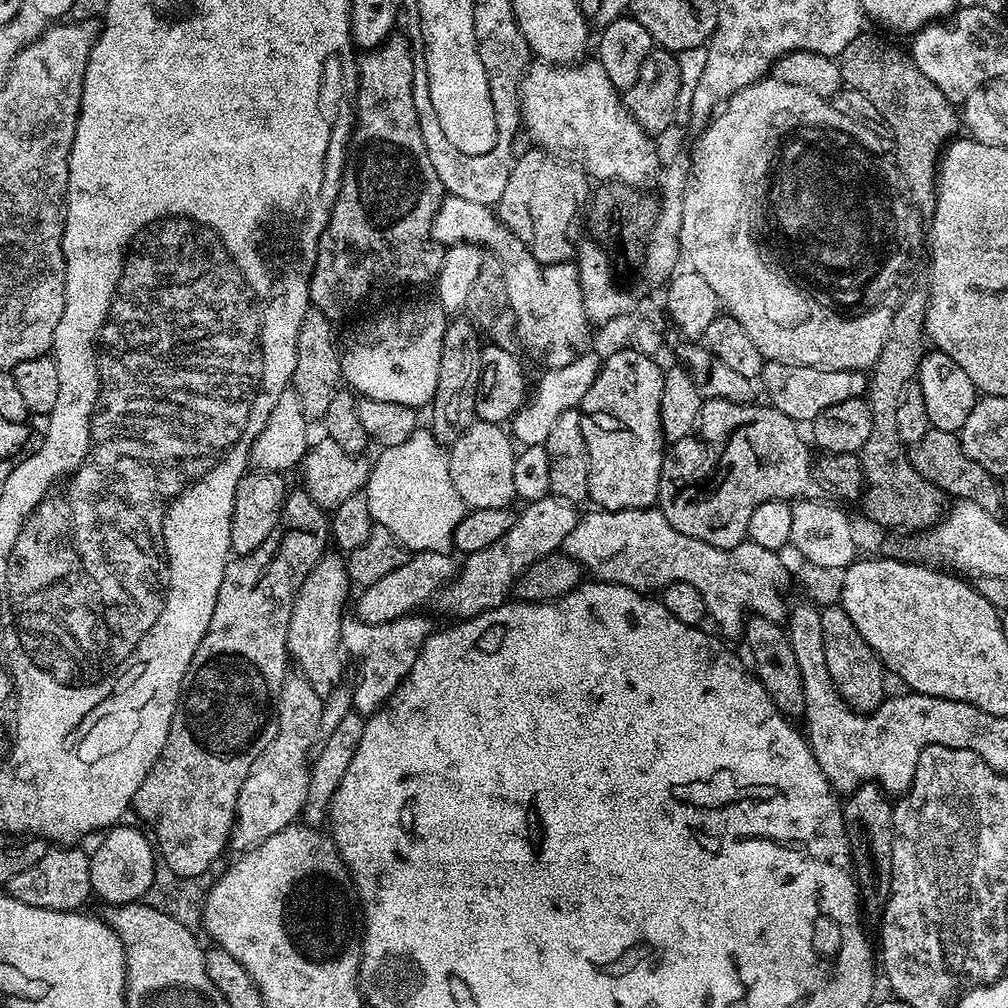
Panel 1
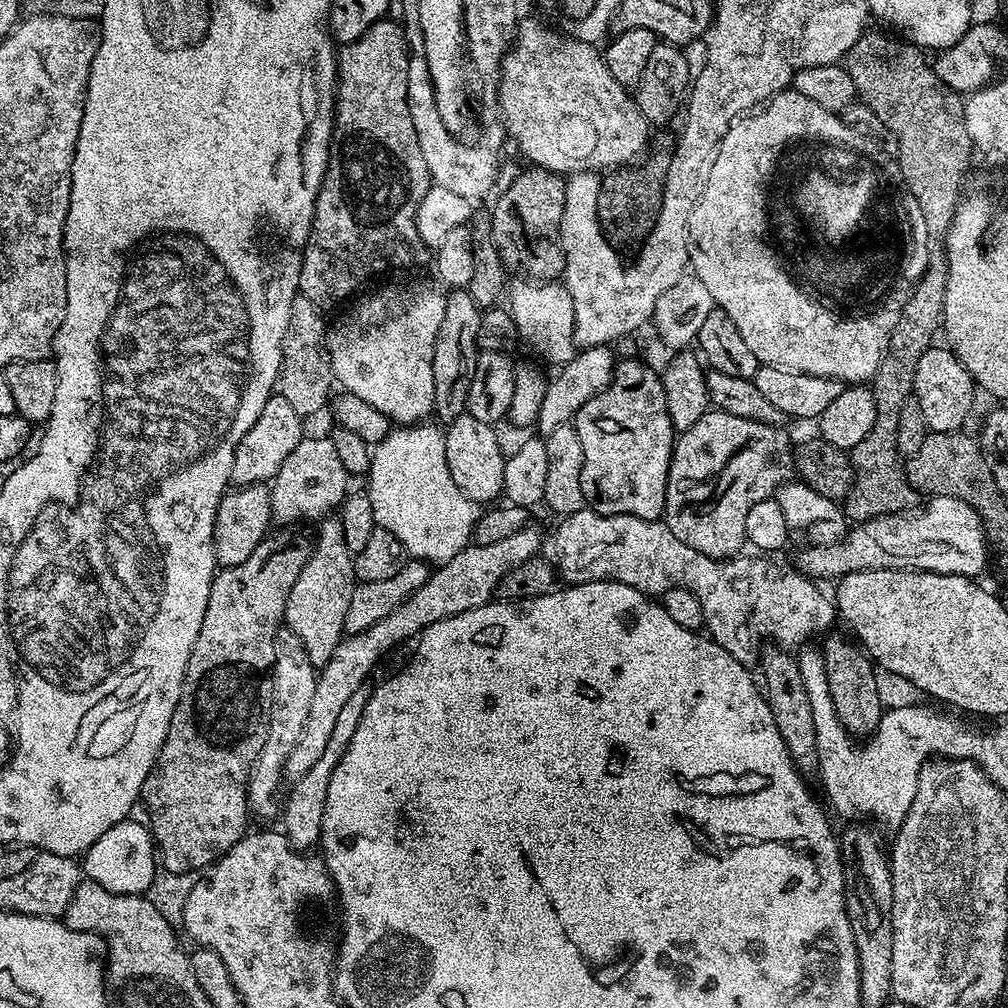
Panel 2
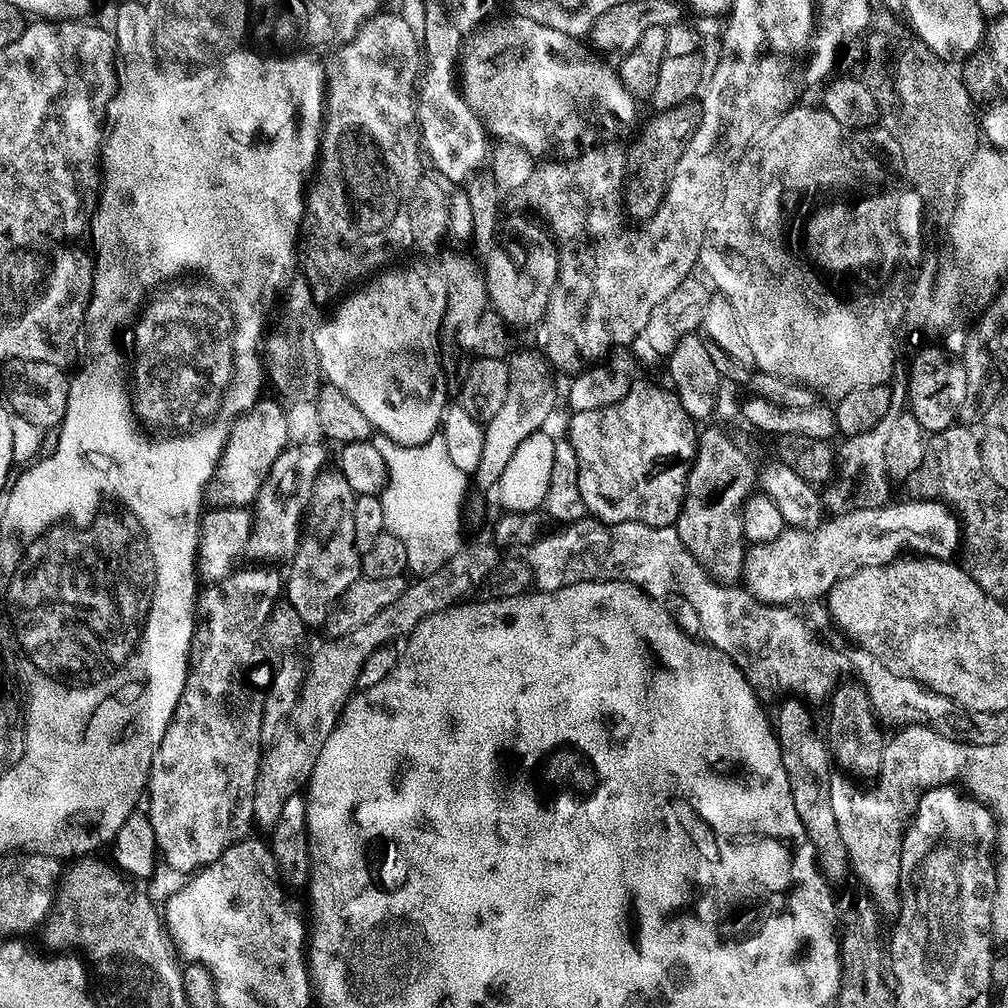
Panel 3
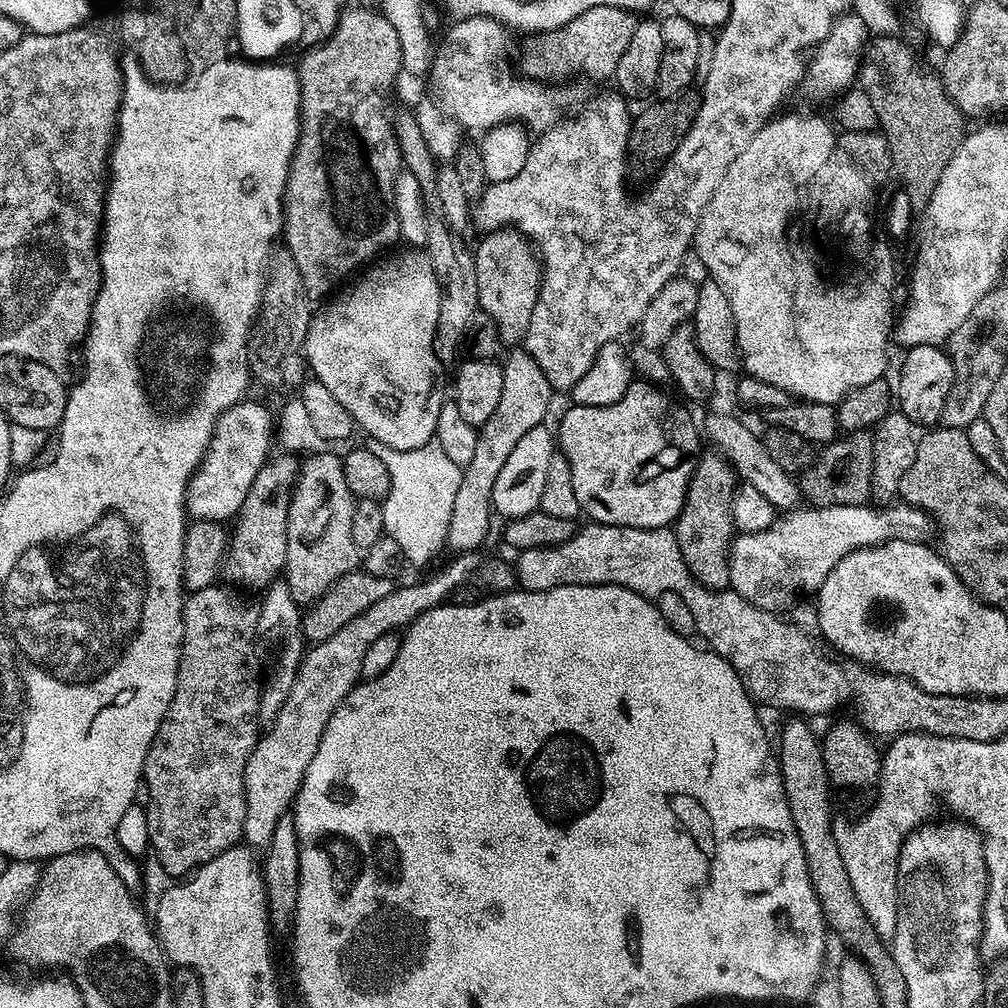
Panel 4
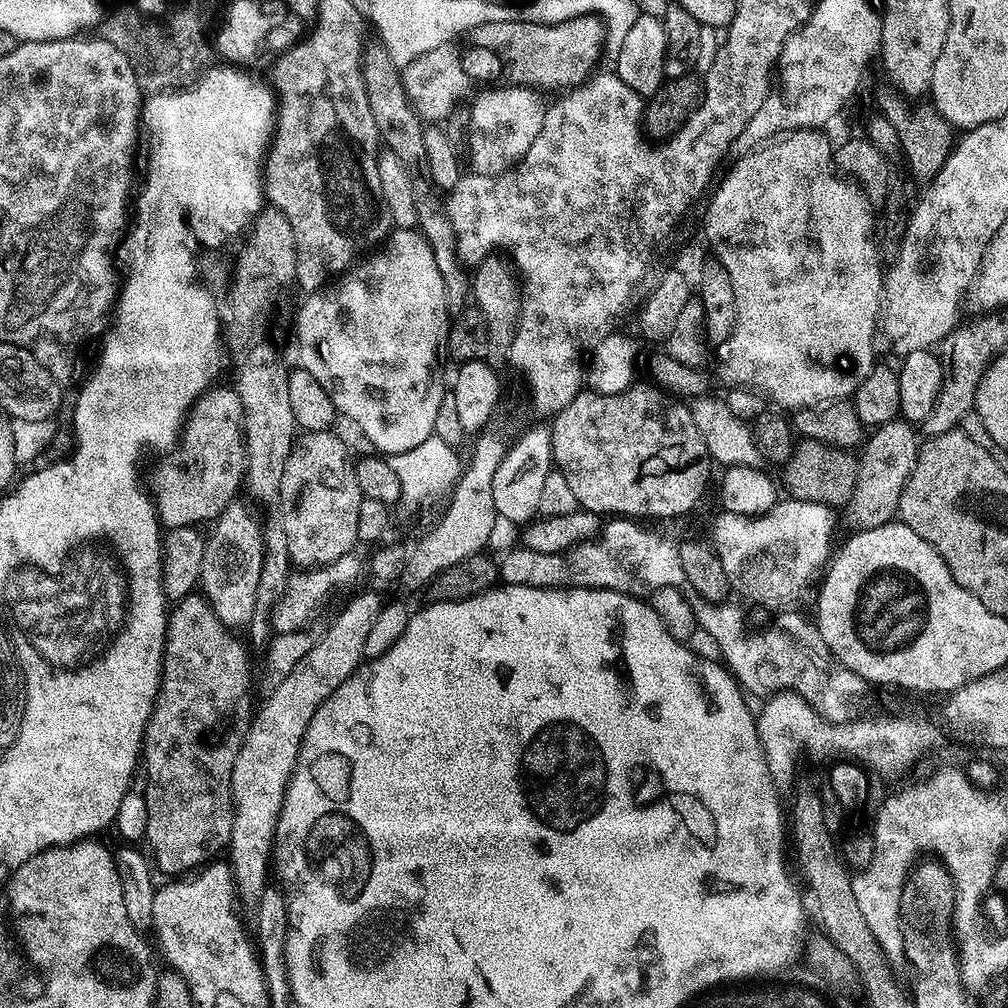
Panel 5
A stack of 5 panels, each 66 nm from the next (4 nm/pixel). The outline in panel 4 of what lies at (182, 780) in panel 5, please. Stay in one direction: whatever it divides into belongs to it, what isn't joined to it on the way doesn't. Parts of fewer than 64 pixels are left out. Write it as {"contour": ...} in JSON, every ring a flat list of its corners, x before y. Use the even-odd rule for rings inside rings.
{"contour":[[213,586,203,588,197,592,188,592,184,609,180,617,184,623,184,637,180,639,180,665,176,671,176,689,174,698,166,710,164,720,158,726,158,734,146,754,144,763,144,775,142,777,143,787,148,788,148,804,146,811,148,814,148,825,150,826,150,838,148,843,151,851,156,851,156,860,164,867,164,872,172,878,184,878,196,871,206,862,218,858,226,850,237,847,241,843,244,835,244,823,246,822,246,798,244,797,244,771,246,762,252,753,252,747,262,732,262,721,260,718,260,693,262,691,262,672,260,676,260,660,256,657,258,652,258,637,256,634,256,614,255,607,247,608,240,600,235,600,227,587,219,588]]}

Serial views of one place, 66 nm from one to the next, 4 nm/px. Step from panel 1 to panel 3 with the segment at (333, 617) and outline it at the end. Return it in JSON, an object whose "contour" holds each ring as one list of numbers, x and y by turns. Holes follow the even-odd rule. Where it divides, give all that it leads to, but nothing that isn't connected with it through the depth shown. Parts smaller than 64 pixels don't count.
{"contour":[[338,470,321,472,310,489,302,527,290,556,292,565,288,568,288,576,286,572,286,602,297,611,305,626,323,625,344,591,361,579,360,551,354,542,355,501,356,496]]}

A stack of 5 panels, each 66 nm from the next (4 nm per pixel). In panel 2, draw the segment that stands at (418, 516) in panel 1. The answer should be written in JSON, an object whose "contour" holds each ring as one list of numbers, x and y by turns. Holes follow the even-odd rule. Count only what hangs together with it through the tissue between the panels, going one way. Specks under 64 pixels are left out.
{"contour":[[416,424,407,428,398,428,389,431,388,436,373,447,371,451,372,462,366,476,370,482,366,485,366,491,371,500,371,506,374,509,374,518,377,527,384,528,394,534,394,536,402,542,411,559,423,560,423,562,427,564,441,564,449,561,450,558,454,558,455,554,460,553,462,549,471,543,472,531,476,527,476,522,484,510,481,505,476,504,475,501,472,501,468,496,462,494,461,490,458,489,457,483,454,482,454,478,450,475,450,470,446,463,445,431,436,424,433,424,434,426,426,425,427,424]]}

